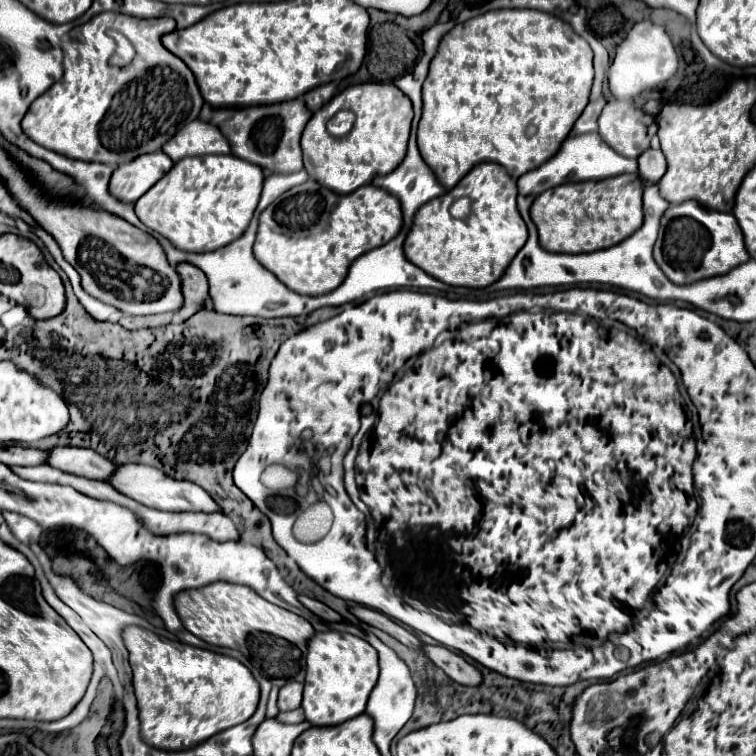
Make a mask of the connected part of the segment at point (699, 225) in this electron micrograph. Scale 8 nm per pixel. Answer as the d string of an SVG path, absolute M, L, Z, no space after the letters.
M698 202L668 206L660 220L660 234L654 244L654 260L674 284L690 284L702 278L726 274L748 260L742 230L732 214L708 210Z

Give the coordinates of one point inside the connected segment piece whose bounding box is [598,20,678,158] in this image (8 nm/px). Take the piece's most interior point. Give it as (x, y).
(645, 58)

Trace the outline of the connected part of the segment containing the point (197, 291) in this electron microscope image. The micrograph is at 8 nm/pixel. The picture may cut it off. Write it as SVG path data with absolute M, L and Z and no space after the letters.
M176 264L176 272L182 278L184 292L184 308L178 312L180 318L190 318L194 312L202 310L204 300L208 298L208 282L200 268L194 264Z

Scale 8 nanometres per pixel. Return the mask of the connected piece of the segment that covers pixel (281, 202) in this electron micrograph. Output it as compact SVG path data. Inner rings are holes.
M306 182L288 190L260 214L254 258L290 290L320 296L338 288L348 266L360 254L392 240L400 226L400 202L382 188L362 186L340 196L324 186L308 190Z

